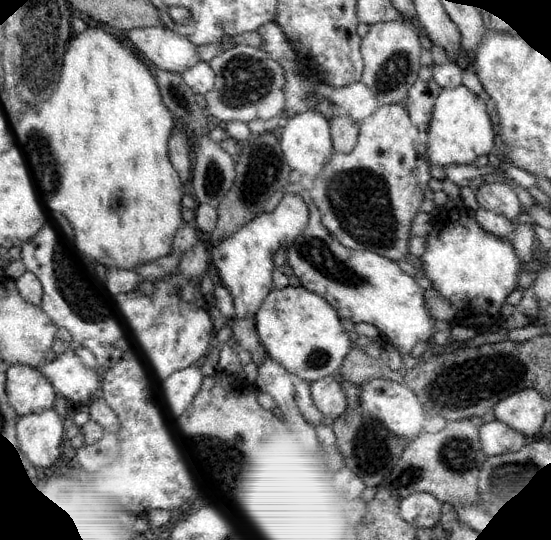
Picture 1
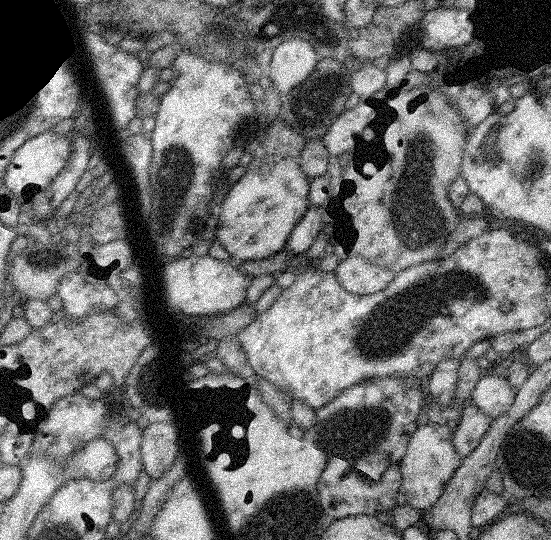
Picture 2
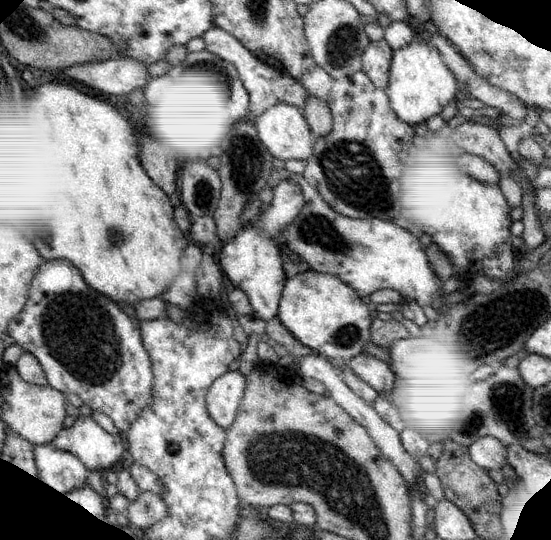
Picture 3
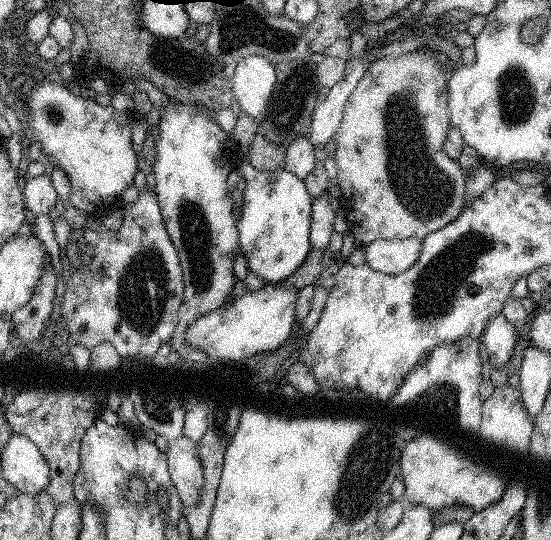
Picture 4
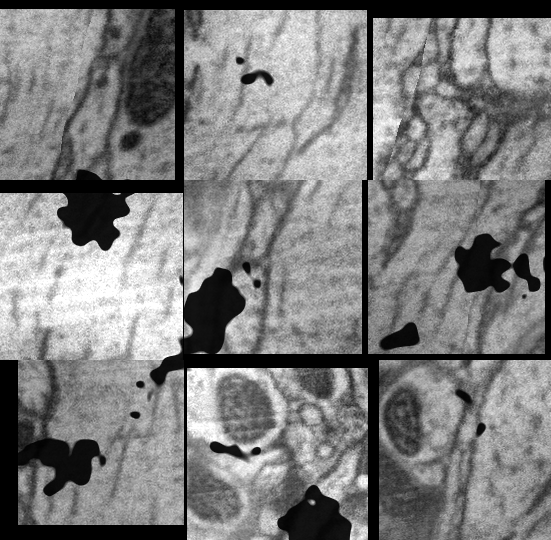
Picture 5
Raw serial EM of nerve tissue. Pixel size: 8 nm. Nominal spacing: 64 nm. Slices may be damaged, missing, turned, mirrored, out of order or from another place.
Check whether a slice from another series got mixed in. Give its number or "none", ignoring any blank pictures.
5

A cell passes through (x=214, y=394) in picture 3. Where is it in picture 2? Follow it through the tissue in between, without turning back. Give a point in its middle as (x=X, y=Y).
(x=357, y=275)

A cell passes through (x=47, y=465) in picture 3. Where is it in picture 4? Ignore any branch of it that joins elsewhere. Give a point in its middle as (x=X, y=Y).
(x=537, y=371)

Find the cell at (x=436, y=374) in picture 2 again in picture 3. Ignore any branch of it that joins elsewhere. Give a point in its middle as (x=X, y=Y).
(x=96, y=448)

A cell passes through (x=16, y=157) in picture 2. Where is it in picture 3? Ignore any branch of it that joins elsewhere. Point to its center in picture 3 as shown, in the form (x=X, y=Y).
(x=420, y=85)

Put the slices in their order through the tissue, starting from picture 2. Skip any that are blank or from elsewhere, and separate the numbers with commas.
2, 4, 1, 3

